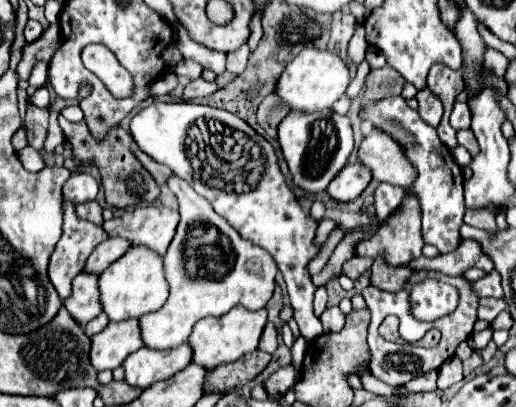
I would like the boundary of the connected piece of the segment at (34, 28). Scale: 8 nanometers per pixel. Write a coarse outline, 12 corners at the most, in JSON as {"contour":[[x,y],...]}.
{"contour":[[27,20],[24,29],[25,40],[33,42],[44,29],[37,20]]}

